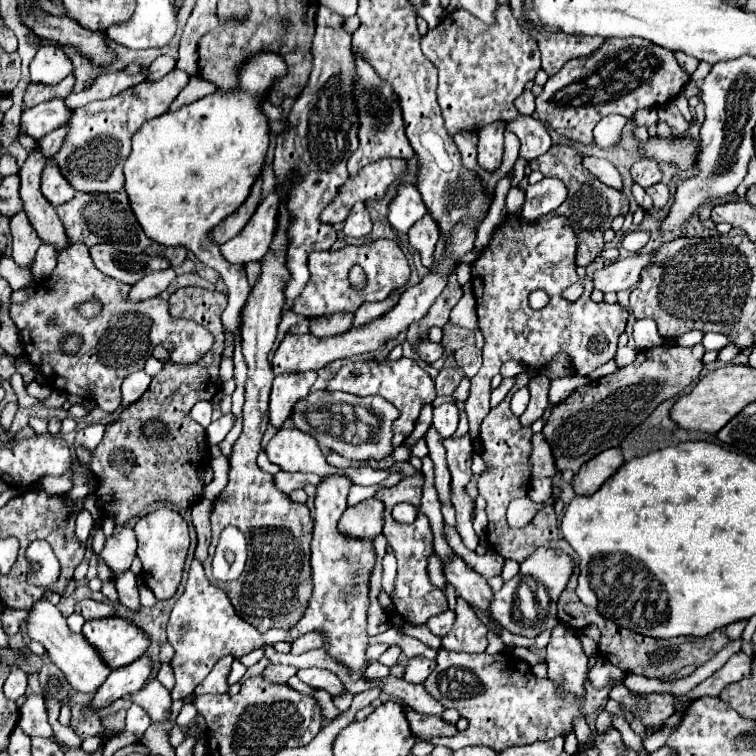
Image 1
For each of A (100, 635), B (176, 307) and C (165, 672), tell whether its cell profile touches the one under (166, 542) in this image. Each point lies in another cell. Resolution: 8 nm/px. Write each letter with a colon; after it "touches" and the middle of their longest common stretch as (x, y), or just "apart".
A: apart
B: touches (155, 507)
C: apart

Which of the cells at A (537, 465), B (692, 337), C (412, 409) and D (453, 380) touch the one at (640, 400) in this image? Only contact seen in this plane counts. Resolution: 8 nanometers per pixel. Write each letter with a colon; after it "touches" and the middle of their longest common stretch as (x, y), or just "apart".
A: touches (550, 449)
B: touches (686, 346)
C: apart
D: apart

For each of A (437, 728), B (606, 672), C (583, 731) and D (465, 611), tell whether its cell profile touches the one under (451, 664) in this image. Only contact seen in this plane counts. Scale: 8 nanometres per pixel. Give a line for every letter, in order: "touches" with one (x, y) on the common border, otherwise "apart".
A: touches (443, 736)
B: touches (596, 687)
C: touches (575, 720)
D: touches (462, 651)

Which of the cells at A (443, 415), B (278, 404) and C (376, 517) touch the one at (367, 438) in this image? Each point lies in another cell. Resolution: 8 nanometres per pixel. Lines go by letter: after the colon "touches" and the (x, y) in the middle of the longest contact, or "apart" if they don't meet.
A: apart
B: touches (296, 403)
C: apart

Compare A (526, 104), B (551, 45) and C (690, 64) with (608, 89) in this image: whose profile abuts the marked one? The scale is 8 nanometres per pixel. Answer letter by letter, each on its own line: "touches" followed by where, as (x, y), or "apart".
A: touches (534, 106)
B: touches (577, 58)
C: touches (680, 65)

